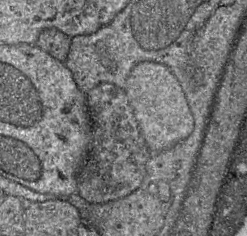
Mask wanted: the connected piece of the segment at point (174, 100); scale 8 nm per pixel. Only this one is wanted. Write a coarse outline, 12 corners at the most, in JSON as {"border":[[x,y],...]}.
{"border":[[140,62],[124,88],[151,154],[194,120],[176,77]]}

